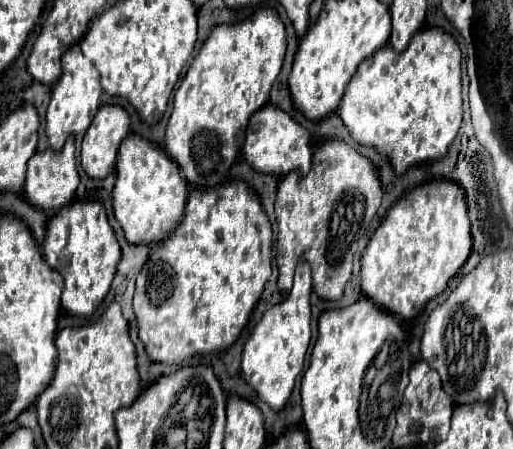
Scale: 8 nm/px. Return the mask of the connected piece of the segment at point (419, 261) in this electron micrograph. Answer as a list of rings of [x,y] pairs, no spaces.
[[[433,180],[421,184],[415,190],[411,190],[407,196],[403,196],[387,212],[383,224],[371,236],[361,258],[363,294],[383,310],[389,310],[391,314],[403,320],[413,320],[423,312],[423,308],[431,298],[439,296],[447,288],[449,280],[459,272],[459,268],[469,258],[469,252],[471,252],[471,232],[469,232],[465,194],[461,192],[461,186],[449,180]]]

